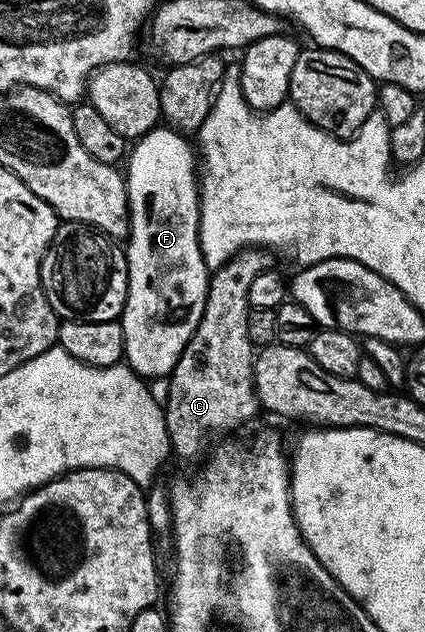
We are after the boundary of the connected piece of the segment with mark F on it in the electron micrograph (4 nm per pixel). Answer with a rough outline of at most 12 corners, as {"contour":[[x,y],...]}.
{"contour":[[126,156],[124,360],[172,375],[206,306],[198,156]]}

